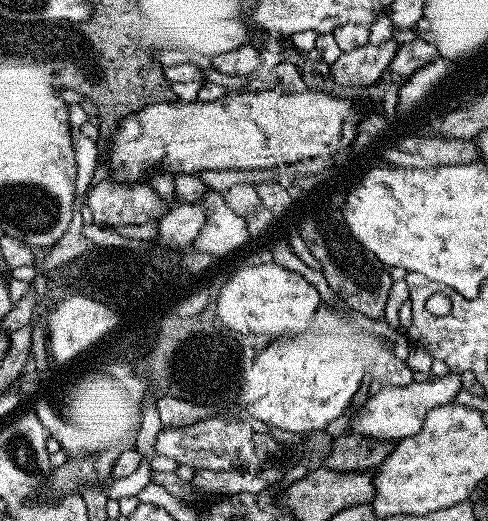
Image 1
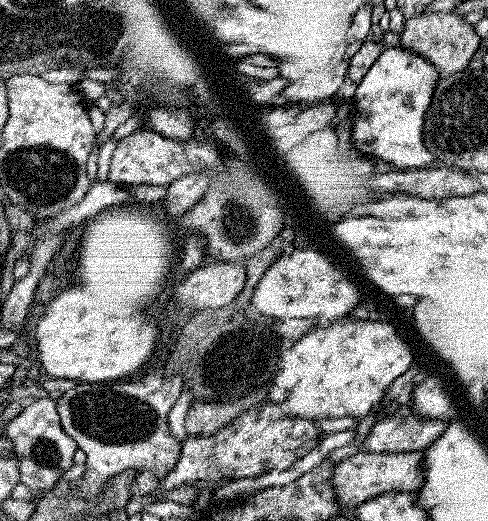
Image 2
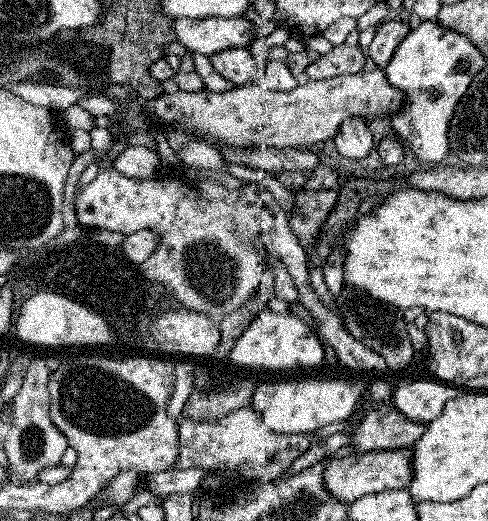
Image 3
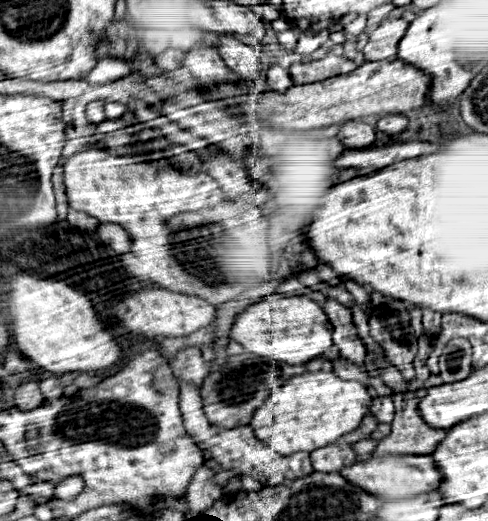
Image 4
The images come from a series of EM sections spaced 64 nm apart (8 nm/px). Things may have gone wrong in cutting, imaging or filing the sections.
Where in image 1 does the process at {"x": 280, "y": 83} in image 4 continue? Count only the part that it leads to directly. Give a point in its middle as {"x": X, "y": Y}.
{"x": 290, "y": 78}

